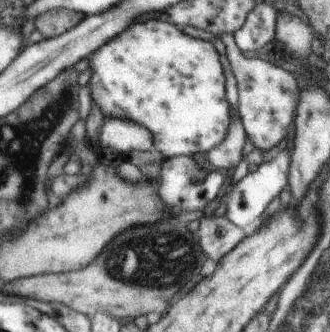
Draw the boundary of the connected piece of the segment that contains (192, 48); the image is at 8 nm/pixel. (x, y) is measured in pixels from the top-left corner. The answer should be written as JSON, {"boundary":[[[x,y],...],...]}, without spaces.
{"boundary":[[[167,21],[135,23],[97,49],[82,63],[91,68],[88,85],[92,103],[107,118],[123,118],[147,127],[153,136],[153,149],[169,158],[199,157],[223,141],[230,124],[230,103],[220,55],[210,41],[192,37]]]}

